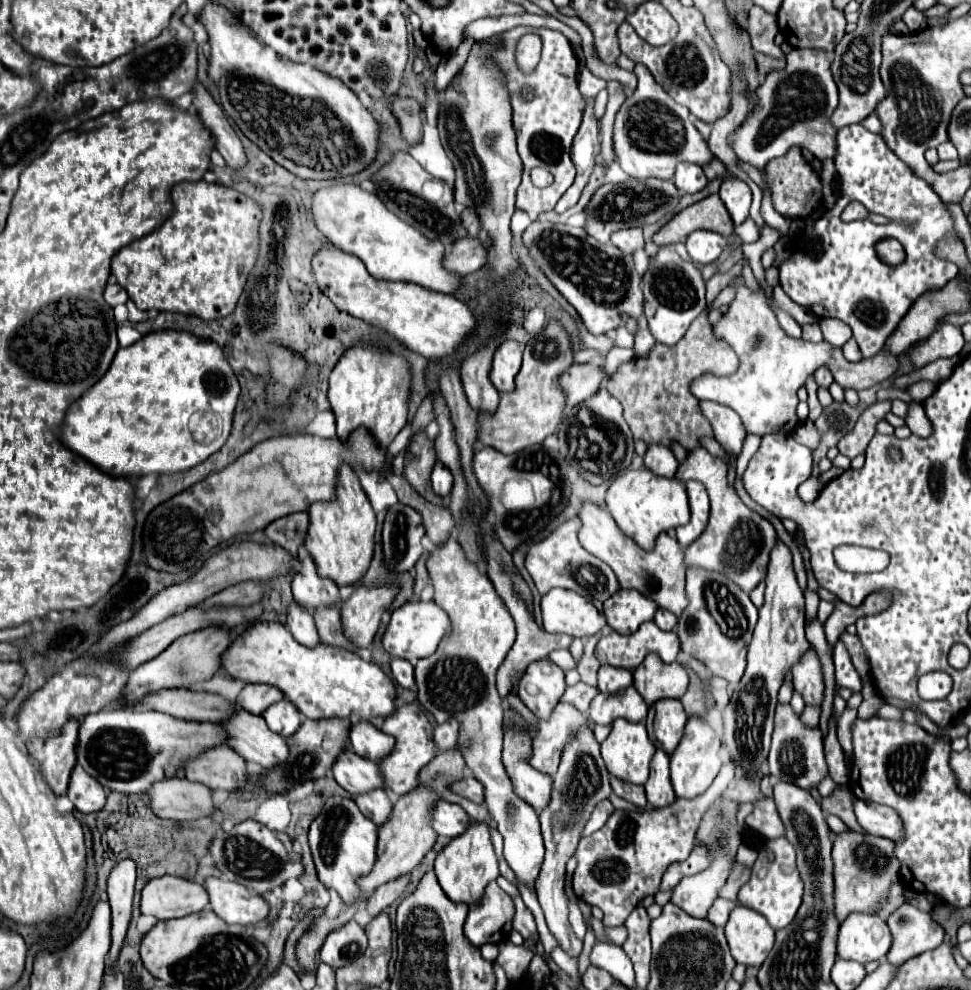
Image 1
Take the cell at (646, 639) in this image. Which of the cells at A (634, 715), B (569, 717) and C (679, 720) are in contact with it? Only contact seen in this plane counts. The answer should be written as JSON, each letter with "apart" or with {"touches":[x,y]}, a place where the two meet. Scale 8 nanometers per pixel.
{"A":"apart","B":"apart","C":"apart"}

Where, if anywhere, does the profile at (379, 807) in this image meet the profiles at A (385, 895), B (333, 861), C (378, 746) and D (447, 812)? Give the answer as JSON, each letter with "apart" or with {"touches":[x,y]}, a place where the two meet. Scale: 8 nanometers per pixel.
{"A":"apart","B":{"touches":[362,812]},"C":"apart","D":"apart"}

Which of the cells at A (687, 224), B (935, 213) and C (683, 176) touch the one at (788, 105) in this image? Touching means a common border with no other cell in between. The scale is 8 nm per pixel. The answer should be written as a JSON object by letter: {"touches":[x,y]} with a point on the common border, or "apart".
{"A":"apart","B":{"touches":[834,144]},"C":"apart"}

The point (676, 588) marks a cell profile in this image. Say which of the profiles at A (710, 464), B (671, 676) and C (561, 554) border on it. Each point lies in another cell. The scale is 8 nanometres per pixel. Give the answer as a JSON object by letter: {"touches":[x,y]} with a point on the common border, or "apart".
{"A":{"touches":[683,559]},"B":"apart","C":{"touches":[594,554]}}

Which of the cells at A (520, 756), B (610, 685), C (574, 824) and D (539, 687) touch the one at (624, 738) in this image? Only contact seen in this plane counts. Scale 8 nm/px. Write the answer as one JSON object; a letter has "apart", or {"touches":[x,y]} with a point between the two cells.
{"A":"apart","B":"apart","C":{"touches":[603,761]},"D":"apart"}

